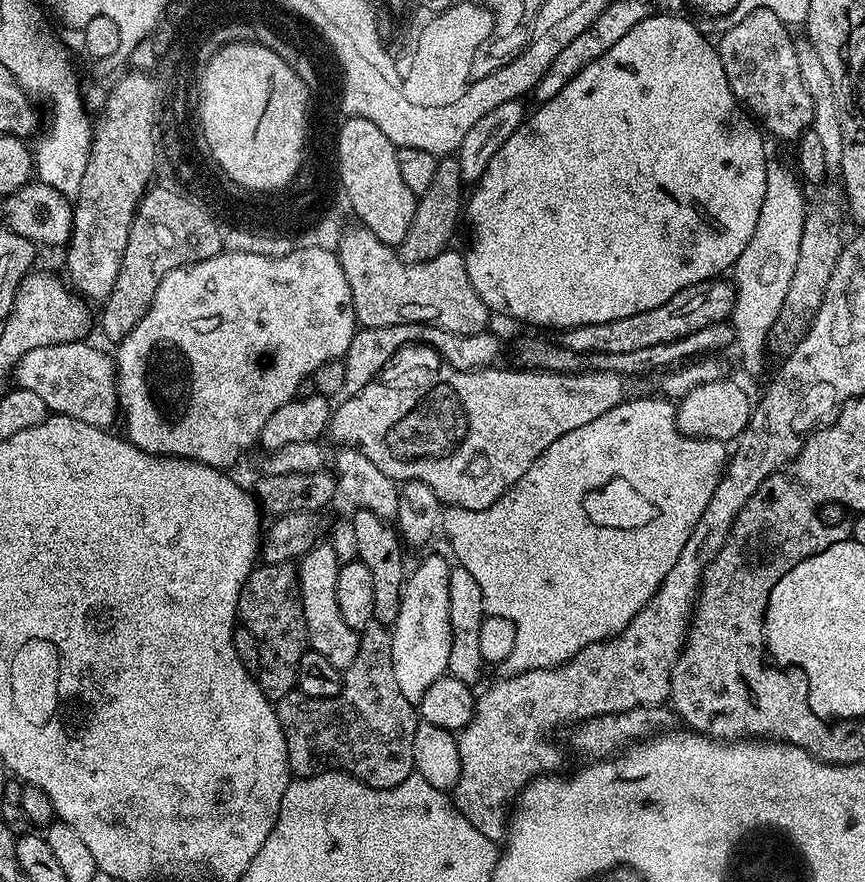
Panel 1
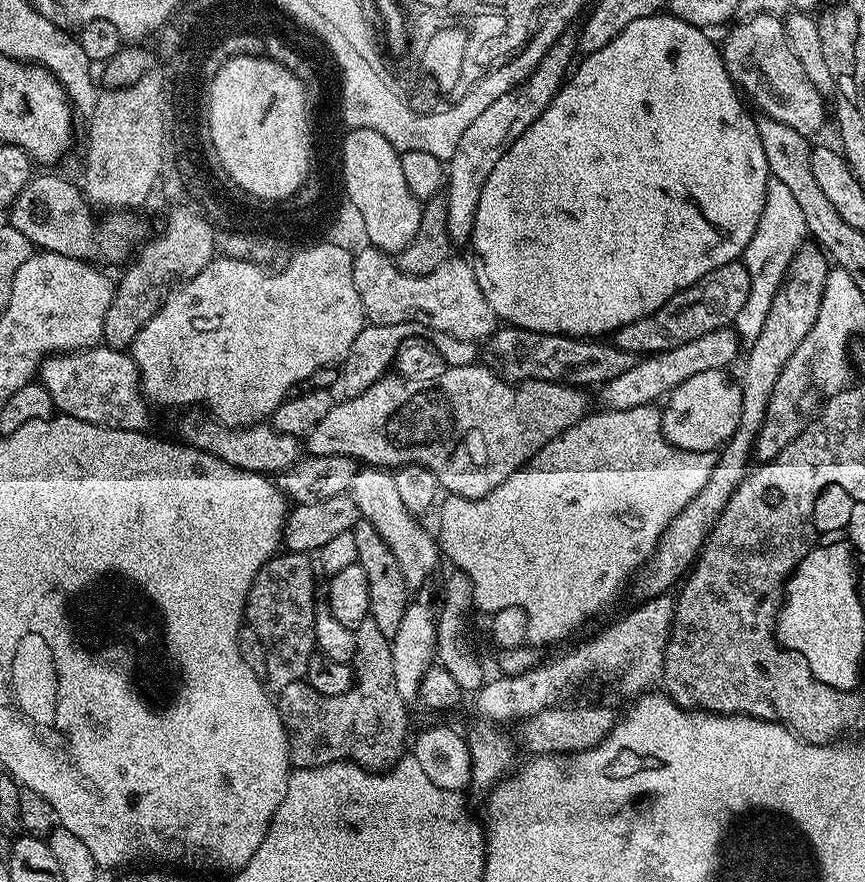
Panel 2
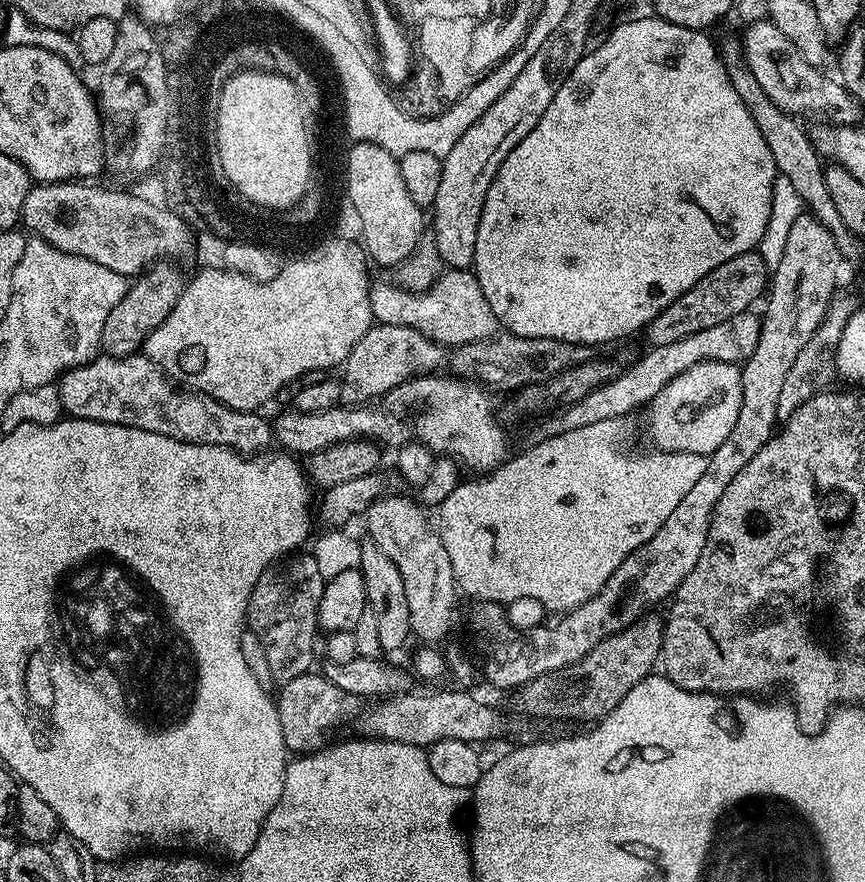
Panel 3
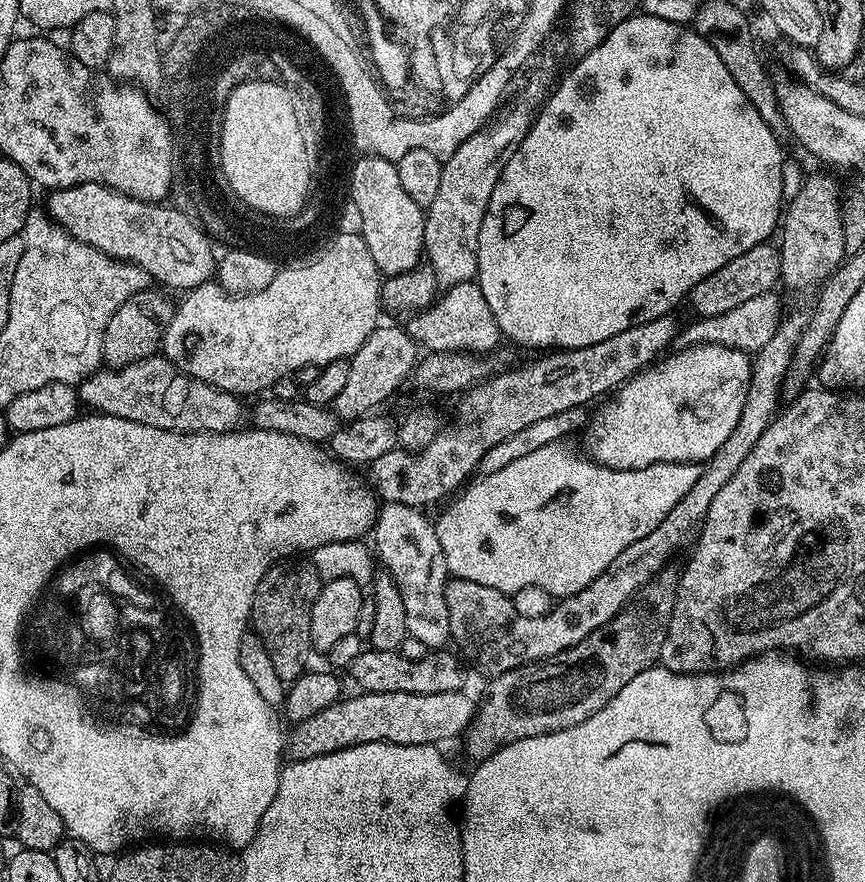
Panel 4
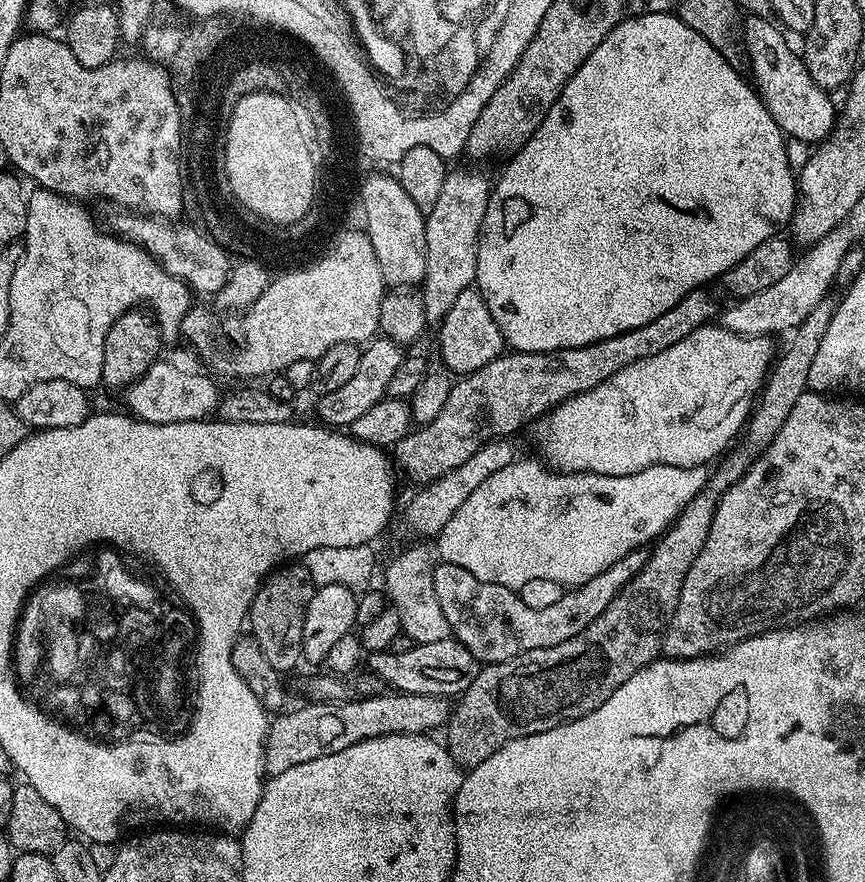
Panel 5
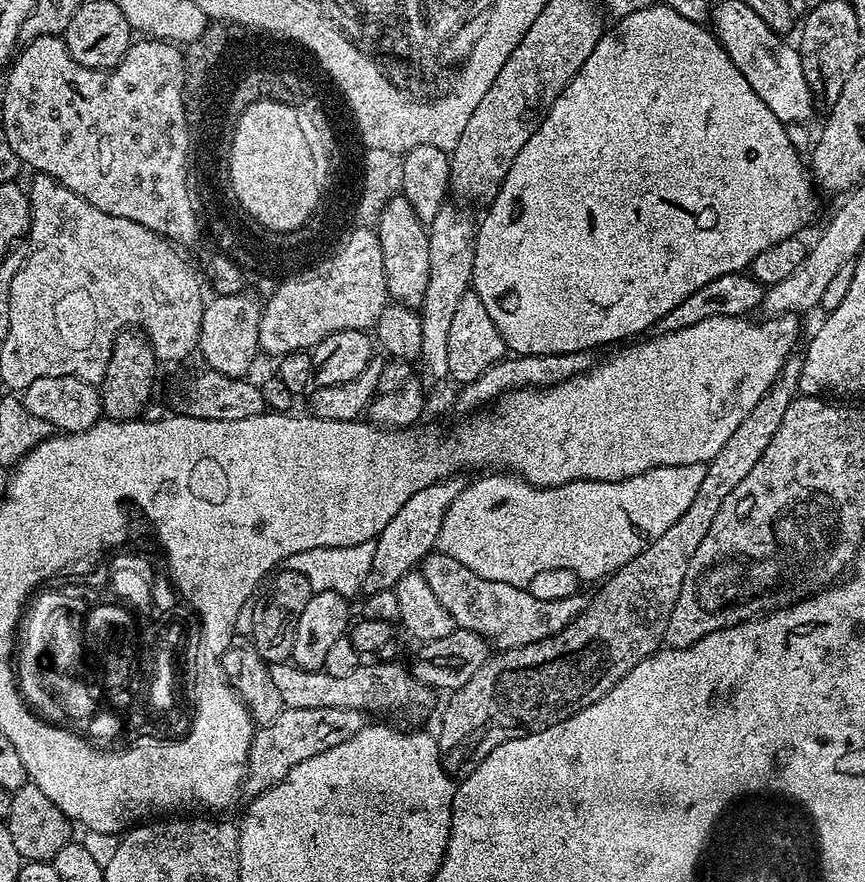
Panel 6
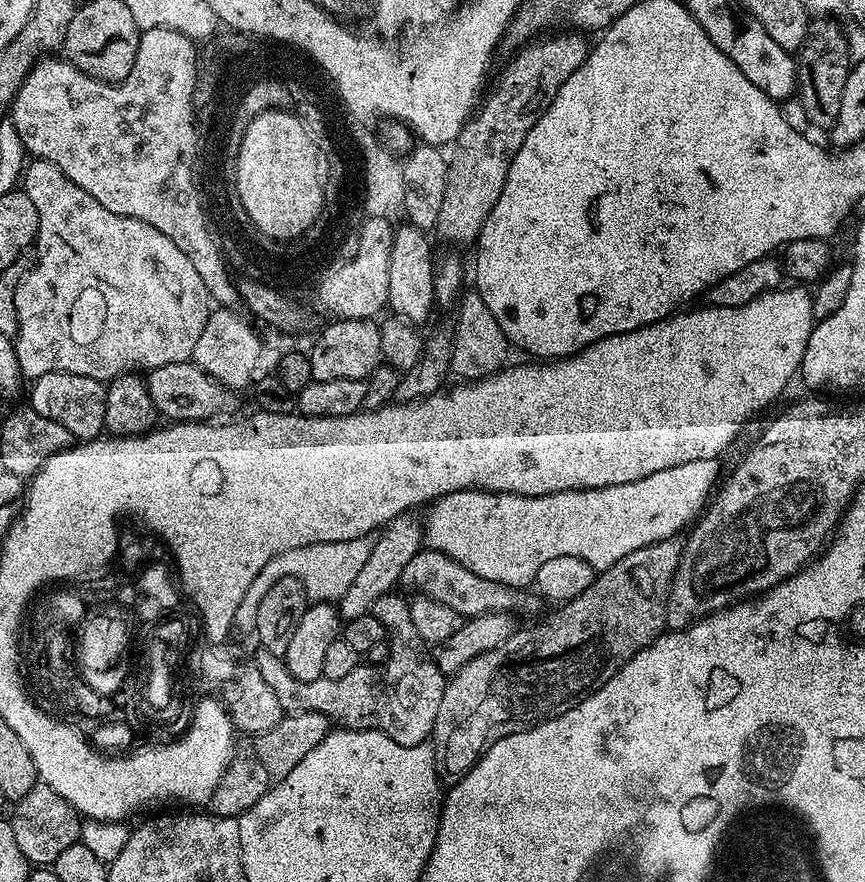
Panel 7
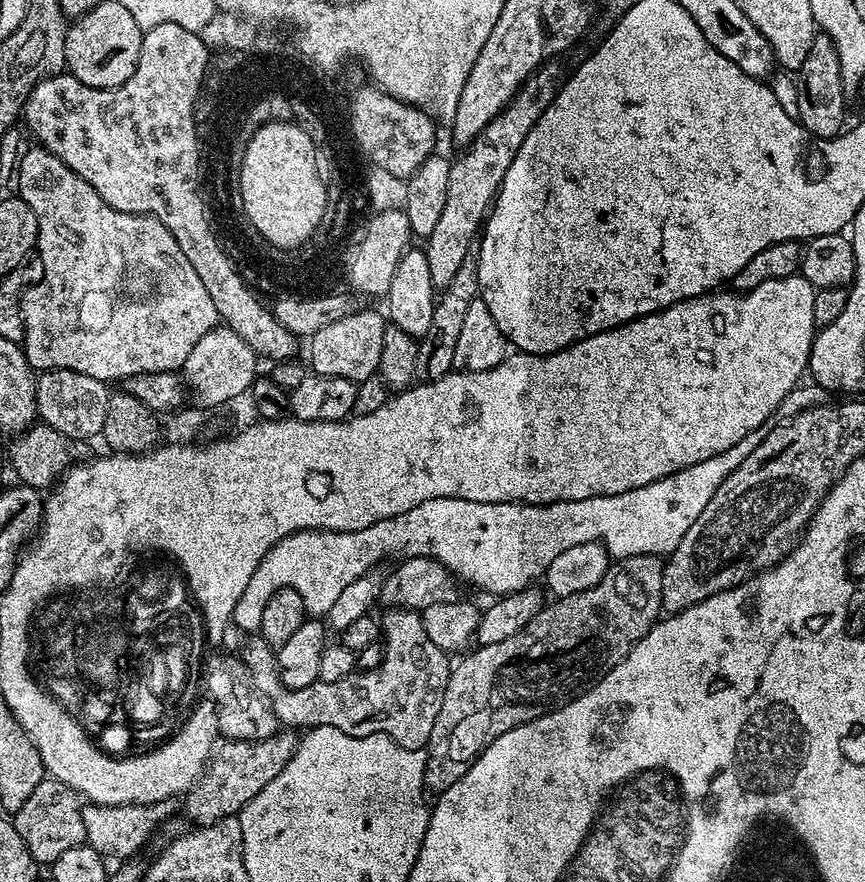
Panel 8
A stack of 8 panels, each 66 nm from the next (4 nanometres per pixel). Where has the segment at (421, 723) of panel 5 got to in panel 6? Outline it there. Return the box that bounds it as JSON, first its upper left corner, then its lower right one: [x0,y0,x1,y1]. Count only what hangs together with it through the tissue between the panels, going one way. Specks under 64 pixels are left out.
[242,707,366,798]

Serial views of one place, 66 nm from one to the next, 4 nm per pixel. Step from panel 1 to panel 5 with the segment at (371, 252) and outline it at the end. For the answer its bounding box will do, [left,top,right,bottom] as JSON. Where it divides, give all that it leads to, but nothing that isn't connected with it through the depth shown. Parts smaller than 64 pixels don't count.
[438,287,505,374]

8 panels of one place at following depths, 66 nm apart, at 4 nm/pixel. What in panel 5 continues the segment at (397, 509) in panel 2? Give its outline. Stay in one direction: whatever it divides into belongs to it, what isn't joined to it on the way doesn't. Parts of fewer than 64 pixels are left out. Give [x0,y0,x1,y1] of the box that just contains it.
[383,542,452,644]

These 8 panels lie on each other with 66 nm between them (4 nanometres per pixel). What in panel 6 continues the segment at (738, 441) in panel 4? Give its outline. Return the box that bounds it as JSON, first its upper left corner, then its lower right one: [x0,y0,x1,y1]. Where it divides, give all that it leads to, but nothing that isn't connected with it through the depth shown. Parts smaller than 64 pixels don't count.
[418,550,586,650]

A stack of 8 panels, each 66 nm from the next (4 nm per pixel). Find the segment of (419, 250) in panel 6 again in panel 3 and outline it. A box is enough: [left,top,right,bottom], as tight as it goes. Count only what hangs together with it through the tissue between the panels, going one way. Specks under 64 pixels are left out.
[346,144,426,269]

